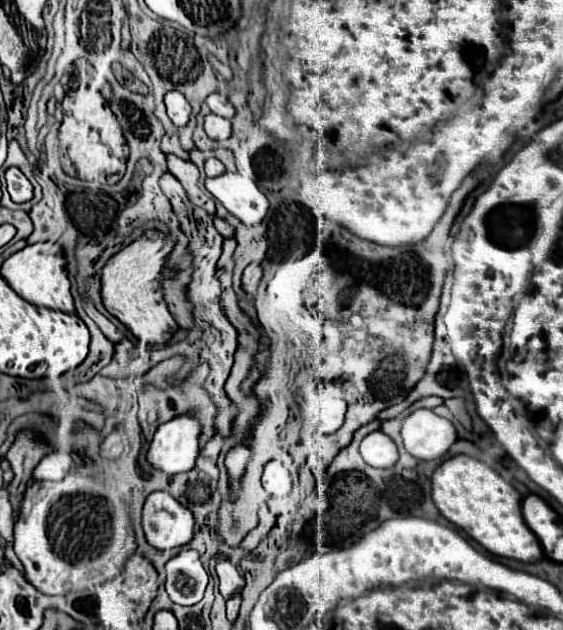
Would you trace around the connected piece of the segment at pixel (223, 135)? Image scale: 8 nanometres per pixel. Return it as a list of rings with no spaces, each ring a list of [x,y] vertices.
[[[208,114],[204,118],[204,130],[212,140],[226,140],[232,128],[230,128],[230,120],[216,114]]]

